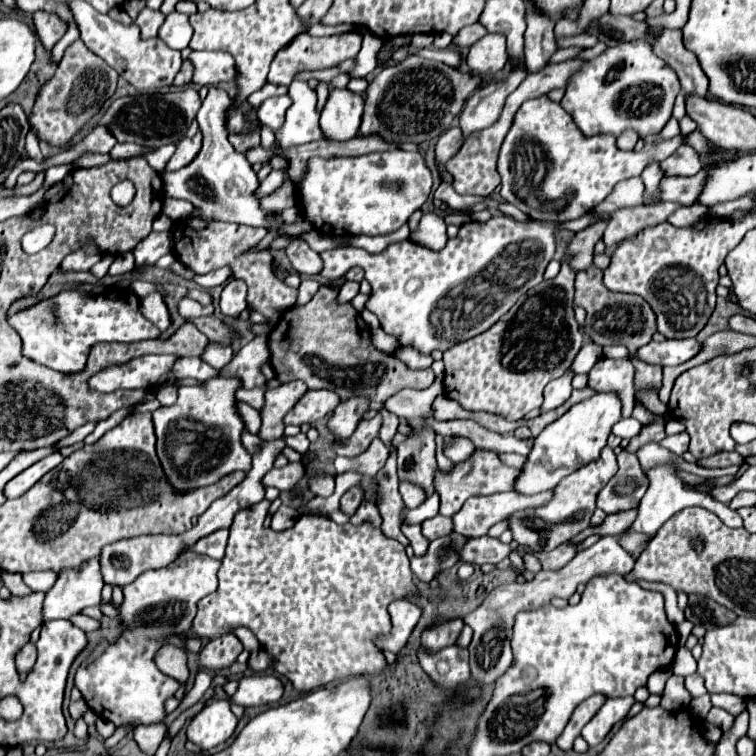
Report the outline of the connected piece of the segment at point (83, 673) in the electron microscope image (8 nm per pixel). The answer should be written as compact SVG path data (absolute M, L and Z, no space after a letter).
M184 551L168 567L146 571L134 583L122 587L124 601L118 607L118 615L124 631L86 669L76 671L76 685L98 717L112 721L116 727L164 721L164 703L178 691L180 683L158 671L154 655L168 635L186 635L190 631L198 601L218 587L218 567L220 561L216 559Z

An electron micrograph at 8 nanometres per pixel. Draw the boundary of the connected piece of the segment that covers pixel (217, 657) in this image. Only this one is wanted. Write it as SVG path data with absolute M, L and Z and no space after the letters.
M232 633L220 635L218 639L208 641L208 645L200 651L200 665L212 671L228 669L242 653L242 649L242 643Z

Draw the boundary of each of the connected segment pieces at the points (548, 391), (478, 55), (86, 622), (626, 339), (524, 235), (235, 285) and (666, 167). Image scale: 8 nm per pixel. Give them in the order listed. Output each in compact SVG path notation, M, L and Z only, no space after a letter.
M566 373L566 375L554 379L554 381L544 389L544 403L542 403L542 407L540 407L542 413L560 407L560 405L570 397L570 393L572 393L570 381L572 381L572 373Z
M486 35L476 41L466 57L470 69L478 73L498 73L508 61L504 35Z
M74 615L74 619L70 619L70 623L74 623L78 629L82 629L86 633L90 633L90 631L94 631L94 629L100 627L100 623L96 619L90 619L86 615Z
M594 265L576 273L574 287L576 287L574 301L586 309L586 323L582 325L584 337L588 337L592 343L596 343L600 347L604 347L608 343L620 343L630 351L632 363L642 363L640 359L634 359L636 351L640 347L644 347L646 343L650 343L652 335L656 333L656 315L652 313L650 305L638 295L608 291L602 285L602 271Z
M500 215L486 223L470 221L460 227L454 239L448 239L446 247L438 253L424 249L412 241L400 241L386 247L382 253L368 253L354 247L336 247L320 253L324 259L322 277L334 280L344 276L352 267L364 269L364 279L372 285L372 297L366 309L374 311L386 333L396 335L402 345L414 345L420 353L432 353L434 349L446 351L456 343L472 339L492 327L526 291L542 283L546 265L554 257L556 223L552 221L528 221L520 223L512 217Z
M236 279L226 281L220 297L220 309L224 317L238 319L238 315L246 309L246 283Z
M682 145L668 159L664 159L660 167L664 177L670 177L670 175L692 177L702 169L702 161L700 161L700 155L690 145Z

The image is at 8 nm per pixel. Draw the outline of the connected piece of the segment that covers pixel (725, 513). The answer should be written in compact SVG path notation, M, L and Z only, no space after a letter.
M654 465L652 469L646 471L648 479L650 479L650 487L638 507L638 515L636 515L636 521L632 523L632 529L634 531L640 531L640 533L646 533L646 535L656 535L656 531L672 517L676 515L678 511L690 507L690 505L698 505L698 507L704 507L712 513L716 513L728 527L742 527L742 518L736 511L732 511L728 505L712 499L710 495L702 493L702 491L694 491L694 489L684 489L684 483L682 479L678 477L676 469L672 465Z

